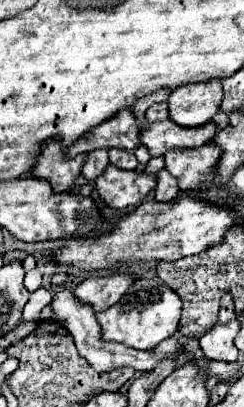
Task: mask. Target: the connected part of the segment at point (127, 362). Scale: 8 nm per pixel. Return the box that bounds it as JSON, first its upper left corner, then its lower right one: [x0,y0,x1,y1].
[51,286,183,372]

